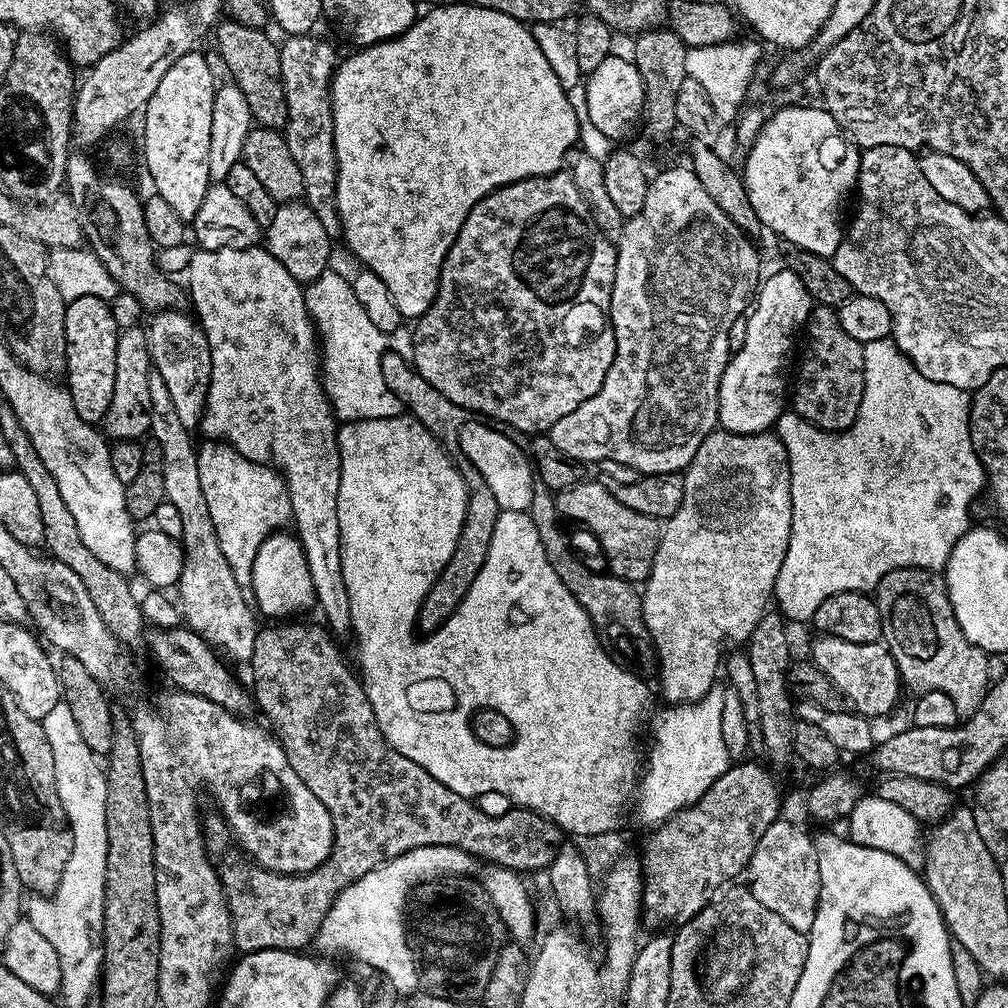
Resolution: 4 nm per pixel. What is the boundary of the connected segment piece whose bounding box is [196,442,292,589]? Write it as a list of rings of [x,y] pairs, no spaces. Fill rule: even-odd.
[[[208,442],[208,452],[197,451],[196,457],[198,478],[211,483],[213,480],[217,490],[224,492],[224,520],[228,523],[226,562],[230,562],[230,570],[234,570],[238,586],[247,589],[254,570],[254,556],[260,552],[262,542],[292,520],[288,488],[277,469],[267,464],[256,464],[231,446],[224,452],[216,452],[216,442]]]

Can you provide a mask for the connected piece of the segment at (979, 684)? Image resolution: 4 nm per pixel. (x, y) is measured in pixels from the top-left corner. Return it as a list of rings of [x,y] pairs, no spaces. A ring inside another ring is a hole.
[[[925,568],[890,570],[890,574],[883,576],[880,585],[874,589],[874,599],[878,606],[878,614],[882,618],[882,640],[892,653],[903,687],[913,688],[913,693],[916,694],[950,694],[957,717],[967,718],[976,712],[990,687],[988,656],[978,646],[971,644],[966,634],[962,634],[962,626],[958,626],[958,618],[954,618],[954,606],[950,606],[948,588],[944,585],[943,575],[927,572]]]

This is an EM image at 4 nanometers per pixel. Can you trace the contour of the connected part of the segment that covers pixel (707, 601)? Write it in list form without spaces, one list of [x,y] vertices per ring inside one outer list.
[[[714,430],[698,446],[694,458],[683,469],[684,493],[682,506],[678,506],[675,514],[668,517],[663,525],[658,550],[654,554],[654,563],[647,580],[642,584],[640,598],[640,615],[643,616],[648,632],[652,636],[652,646],[656,650],[658,673],[660,672],[660,688],[668,699],[669,705],[691,704],[694,700],[701,700],[704,695],[717,683],[716,675],[721,675],[722,661],[725,659],[724,644],[740,646],[747,642],[754,632],[754,628],[769,611],[770,601],[776,591],[778,570],[782,570],[782,562],[786,558],[786,550],[790,542],[790,526],[792,525],[792,495],[790,494],[790,466],[784,443],[780,437],[771,431],[758,433],[732,433],[725,430]]]

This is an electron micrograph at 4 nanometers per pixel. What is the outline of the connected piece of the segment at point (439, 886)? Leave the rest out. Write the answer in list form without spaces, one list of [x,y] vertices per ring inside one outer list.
[[[446,876],[421,883],[411,893],[406,912],[406,931],[416,955],[421,985],[447,1000],[479,1001],[484,995],[486,982],[490,982],[490,974],[494,974],[494,962],[498,962],[498,954],[506,943],[504,923],[483,883],[476,881],[475,884],[468,876]]]

